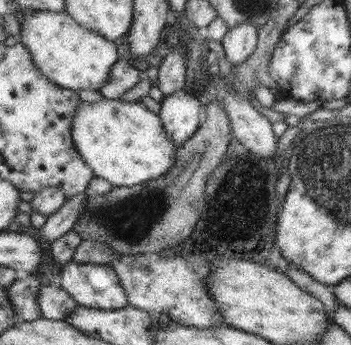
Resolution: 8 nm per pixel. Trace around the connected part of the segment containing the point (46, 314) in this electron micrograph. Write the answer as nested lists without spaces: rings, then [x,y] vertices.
[[[43,285],[39,290],[39,307],[43,318],[65,321],[77,306],[77,301],[61,287]]]

